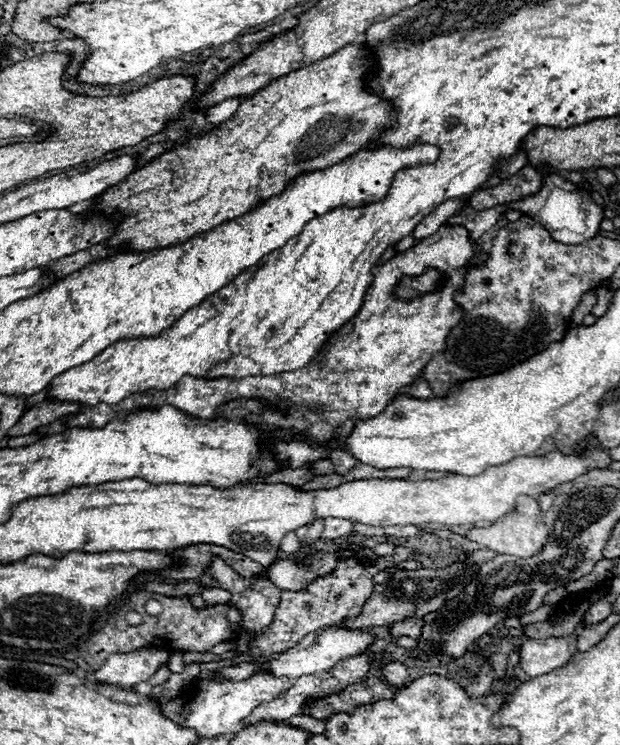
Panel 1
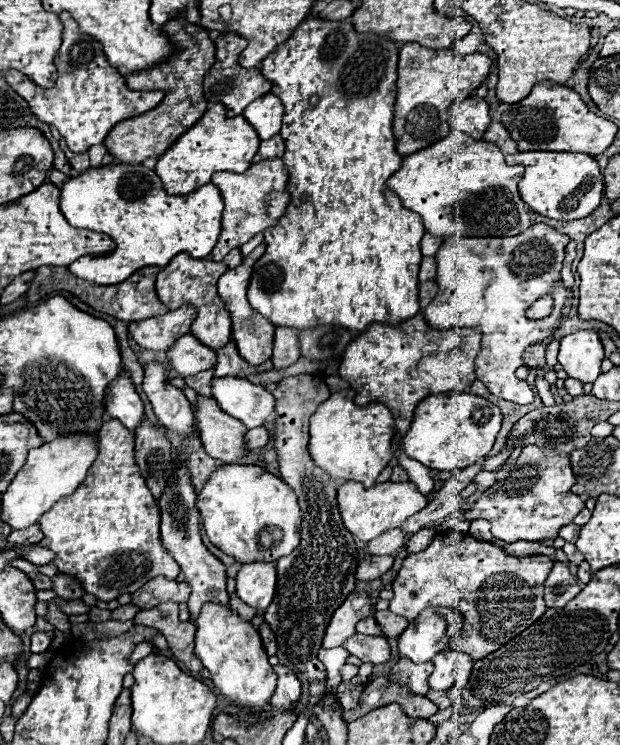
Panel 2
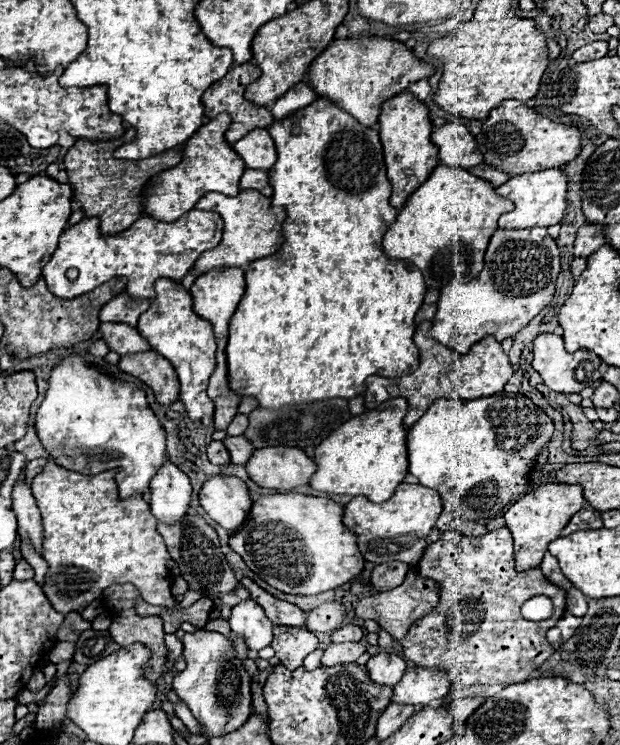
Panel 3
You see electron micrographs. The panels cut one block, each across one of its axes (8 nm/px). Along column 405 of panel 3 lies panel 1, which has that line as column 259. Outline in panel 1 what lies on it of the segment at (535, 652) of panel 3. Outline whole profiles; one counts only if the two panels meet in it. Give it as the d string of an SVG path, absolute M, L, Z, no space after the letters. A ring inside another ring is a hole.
M398 546L394 556L380 558L378 564L374 564L374 566L366 566L358 560L338 560L338 566L330 574L324 574L324 576L312 580L304 592L286 592L284 590L280 604L276 608L276 614L274 614L274 622L268 628L264 628L260 638L256 638L252 642L250 654L256 658L280 654L280 652L296 646L306 634L322 630L326 626L334 626L344 618L352 618L352 616L360 614L360 610L362 610L364 602L368 600L368 594L372 592L372 586L374 586L372 576L380 570L392 568L396 562L408 560L410 556L412 556L412 552L408 548Z

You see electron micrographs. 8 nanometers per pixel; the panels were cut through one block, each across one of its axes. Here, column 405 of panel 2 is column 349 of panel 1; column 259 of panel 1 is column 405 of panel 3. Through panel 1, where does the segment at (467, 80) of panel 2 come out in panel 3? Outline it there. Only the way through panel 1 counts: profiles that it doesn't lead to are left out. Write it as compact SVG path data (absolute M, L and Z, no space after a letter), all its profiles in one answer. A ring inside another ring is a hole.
M404 92L382 104L378 124L380 140L384 146L386 174L392 184L390 204L394 208L402 208L408 196L416 192L428 180L430 172L438 166L438 148L430 142L432 122L428 118L428 108L420 100L416 100L410 92Z

